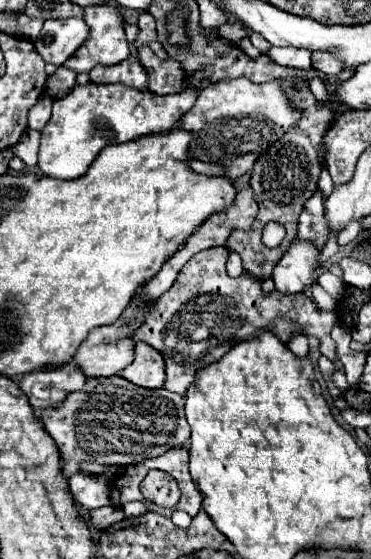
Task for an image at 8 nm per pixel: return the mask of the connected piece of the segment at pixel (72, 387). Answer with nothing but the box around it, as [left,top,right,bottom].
[17,365,87,415]

